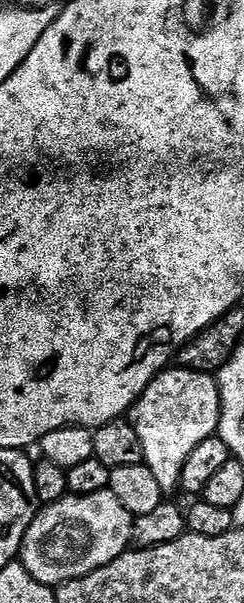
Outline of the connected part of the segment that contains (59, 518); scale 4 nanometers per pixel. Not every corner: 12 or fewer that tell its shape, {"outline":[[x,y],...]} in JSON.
{"outline":[[108,490],[38,511],[19,563],[60,586],[119,558],[134,516]]}

